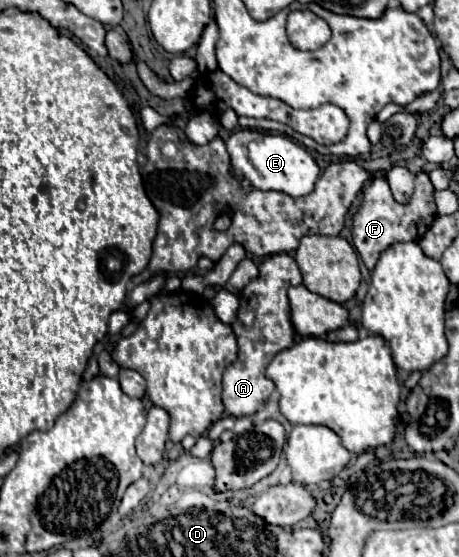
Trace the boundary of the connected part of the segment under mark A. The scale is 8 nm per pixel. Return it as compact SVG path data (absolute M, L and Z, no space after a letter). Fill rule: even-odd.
M287 253L281 255L271 255L267 257L261 265L259 265L259 277L253 279L243 291L243 305L249 309L245 309L245 313L241 315L241 307L237 313L237 319L233 321L233 331L239 343L239 357L233 365L229 365L229 369L225 371L223 377L223 403L227 413L231 413L233 417L245 417L245 415L253 415L259 405L265 403L265 399L273 393L275 385L273 381L269 381L265 377L265 369L269 365L269 361L281 351L281 349L289 349L289 345L293 345L295 341L295 329L291 325L291 309L289 309L289 299L287 299L287 289L301 285L301 271L297 267L297 261L293 257L289 257Z

